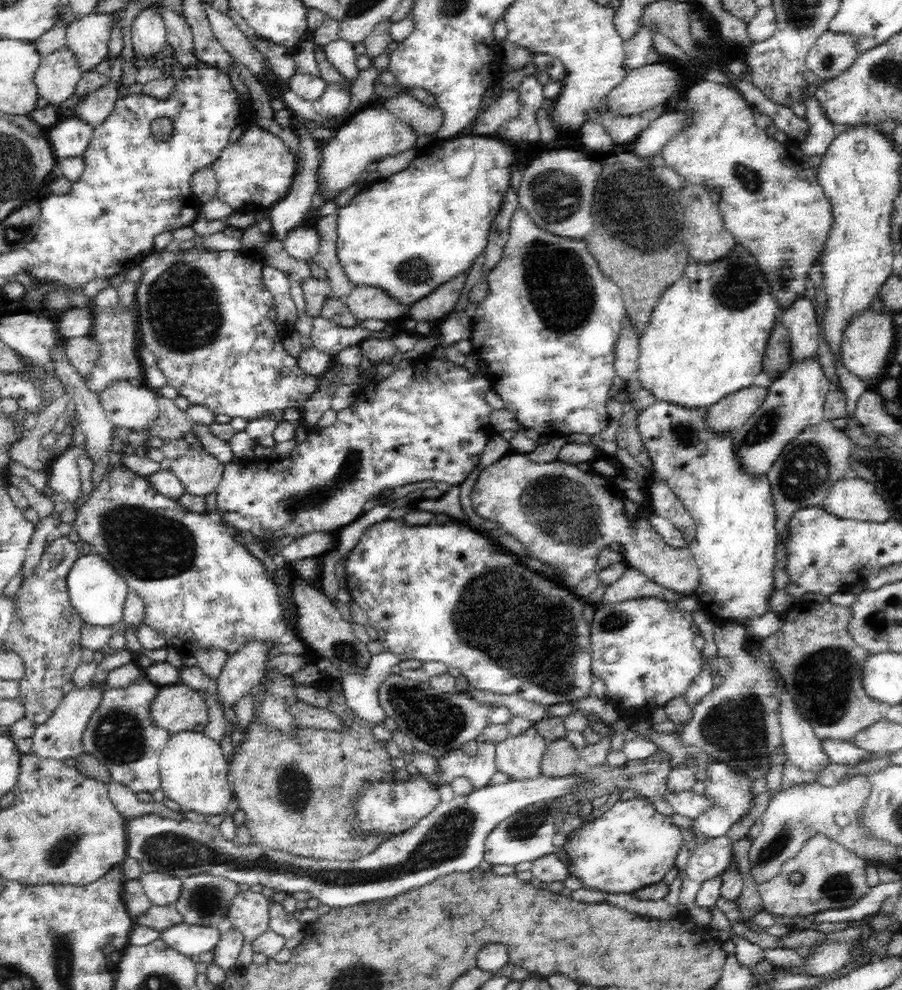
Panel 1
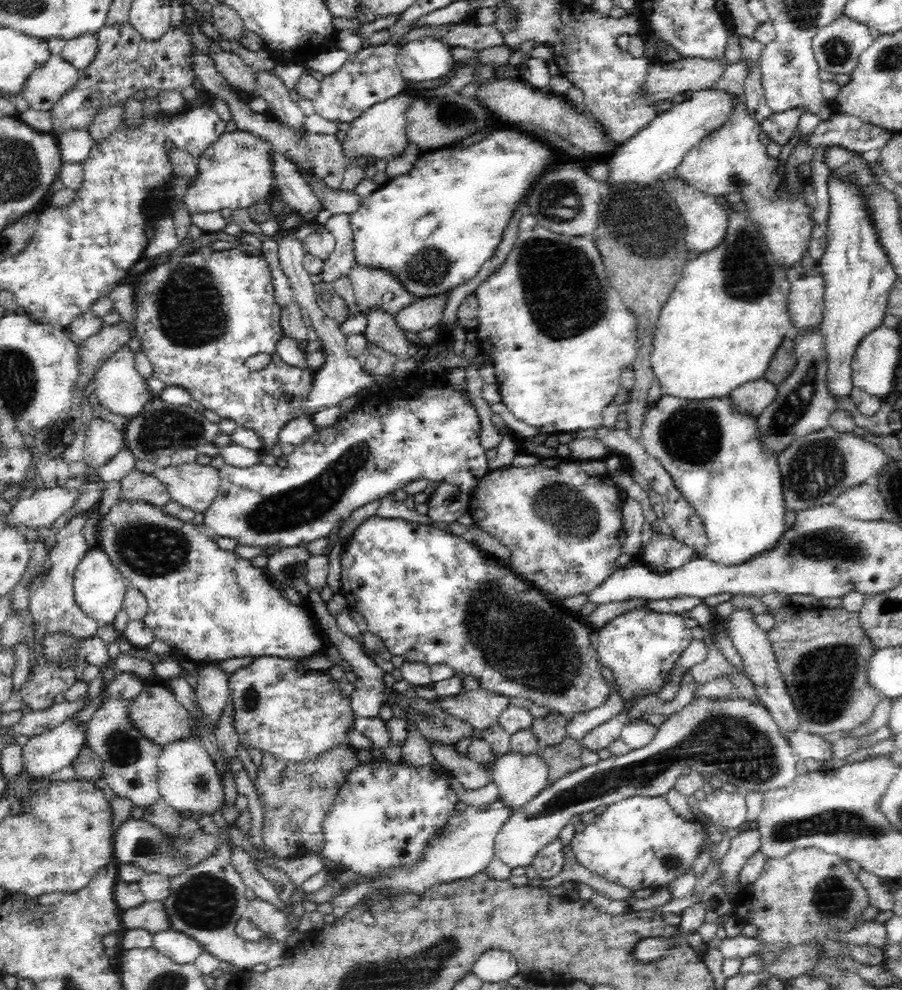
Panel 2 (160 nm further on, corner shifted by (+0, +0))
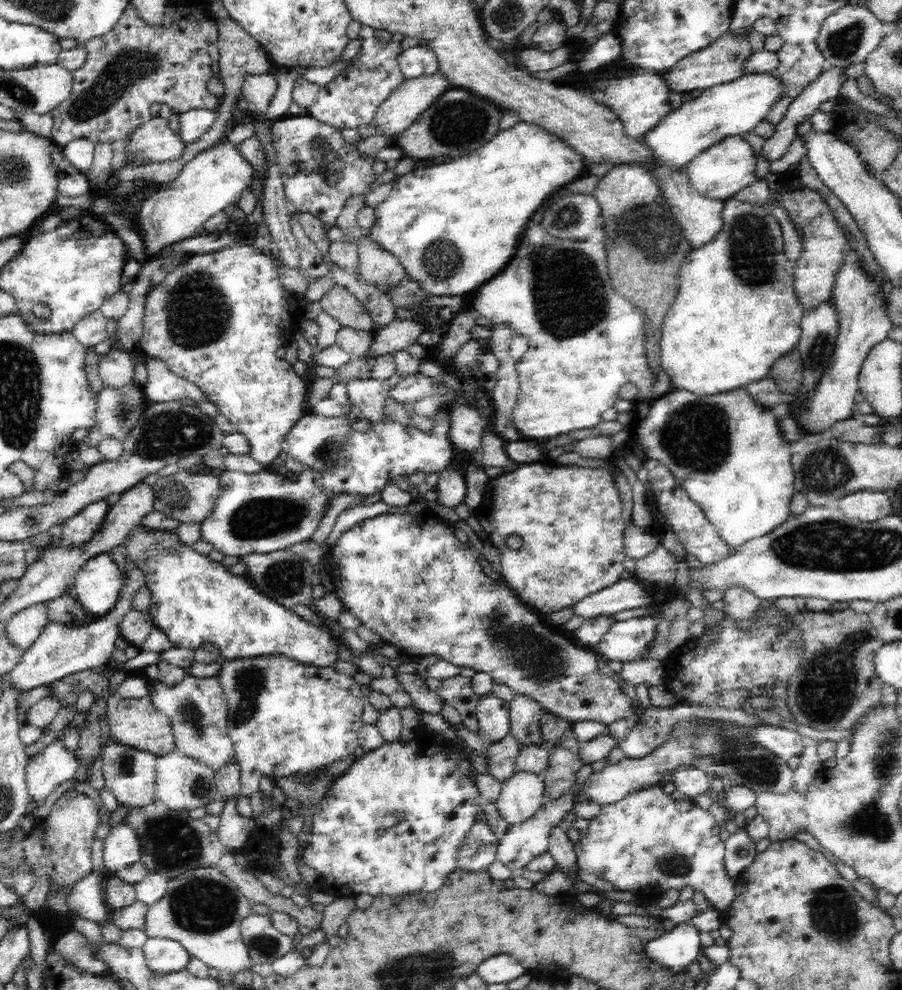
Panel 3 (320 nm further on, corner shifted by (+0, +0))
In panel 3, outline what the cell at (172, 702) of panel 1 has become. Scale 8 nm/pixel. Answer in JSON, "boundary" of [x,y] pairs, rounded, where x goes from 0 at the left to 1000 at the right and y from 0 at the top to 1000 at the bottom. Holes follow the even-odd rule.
{"boundary":[[[166,701],[157,706],[137,706],[125,702],[119,707],[118,719],[120,732],[122,732],[122,744],[131,752],[142,752],[149,756],[169,760],[175,765],[194,758],[192,729],[182,719],[171,716]]]}

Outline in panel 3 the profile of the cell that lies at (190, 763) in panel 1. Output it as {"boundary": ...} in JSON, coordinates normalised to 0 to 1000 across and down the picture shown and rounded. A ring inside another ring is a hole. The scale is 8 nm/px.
{"boundary":[[[191,759],[175,765],[172,784],[172,805],[187,818],[215,818],[228,815],[242,806],[237,790],[238,780],[223,769],[215,768],[200,759]]]}

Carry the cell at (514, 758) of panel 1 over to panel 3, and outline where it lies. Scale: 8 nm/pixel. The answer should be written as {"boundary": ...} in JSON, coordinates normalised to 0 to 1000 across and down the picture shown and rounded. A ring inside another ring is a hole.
{"boundary":[[[572,777],[570,782],[557,791],[551,816],[564,834],[583,830],[604,812],[605,796],[602,790],[602,785],[594,780]]]}

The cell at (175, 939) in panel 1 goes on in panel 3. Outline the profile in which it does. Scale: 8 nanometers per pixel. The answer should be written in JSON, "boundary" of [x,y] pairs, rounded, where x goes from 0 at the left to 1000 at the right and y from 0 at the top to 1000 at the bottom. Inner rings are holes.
{"boundary":[[[164,947],[156,958],[170,982],[195,982],[207,977],[212,966],[200,953],[186,947]]]}

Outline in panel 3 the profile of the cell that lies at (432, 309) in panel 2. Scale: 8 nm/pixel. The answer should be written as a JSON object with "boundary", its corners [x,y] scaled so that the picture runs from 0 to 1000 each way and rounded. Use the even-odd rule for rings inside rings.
{"boundary":[[[466,322],[438,323],[426,331],[415,334],[412,347],[408,351],[405,361],[437,358],[439,354],[448,354],[455,347],[463,345],[463,339],[472,333]]]}

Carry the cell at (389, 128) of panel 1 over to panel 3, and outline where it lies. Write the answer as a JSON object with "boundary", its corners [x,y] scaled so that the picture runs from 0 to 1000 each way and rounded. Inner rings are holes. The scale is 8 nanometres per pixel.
{"boundary":[[[488,72],[477,77],[469,77],[466,80],[449,79],[446,85],[442,85],[439,91],[428,101],[424,102],[424,105],[420,105],[419,111],[415,115],[415,121],[412,121],[412,124],[420,129],[417,136],[426,136],[435,145],[438,145],[440,137],[448,133],[459,121],[463,121],[463,117],[472,109],[477,109],[477,105],[481,105],[483,99],[499,90],[499,84],[497,84],[494,76]]]}

